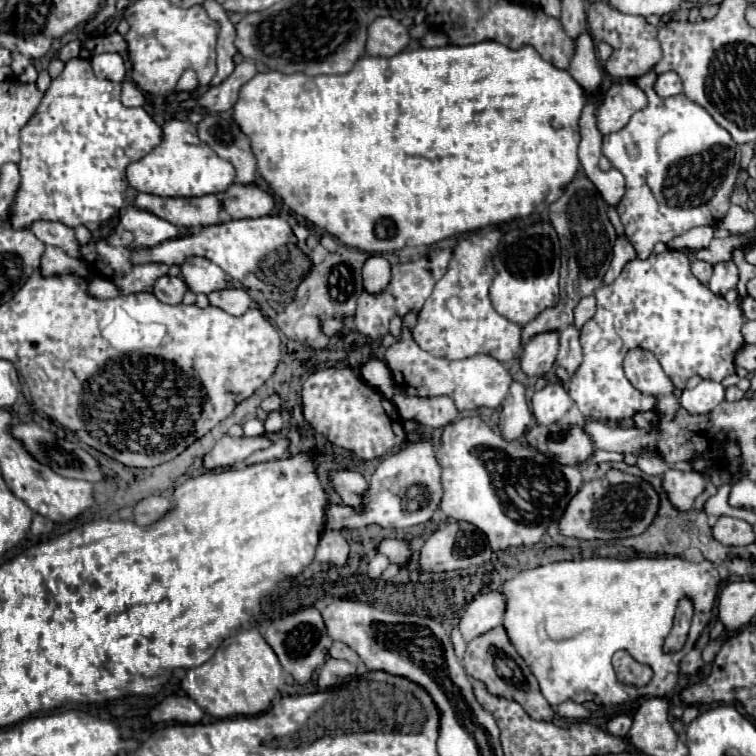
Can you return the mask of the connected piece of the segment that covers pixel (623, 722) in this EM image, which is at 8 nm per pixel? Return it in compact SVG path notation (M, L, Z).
M625 714L615 715L607 720L606 730L612 735L625 737L632 725L632 718Z

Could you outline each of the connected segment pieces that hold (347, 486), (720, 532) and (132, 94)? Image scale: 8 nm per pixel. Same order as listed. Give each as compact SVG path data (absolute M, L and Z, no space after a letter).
M349 469L329 471L329 481L345 505L353 505L353 507L361 505L361 493L367 489L367 481L361 473Z
M719 517L713 525L713 537L723 545L749 545L755 541L751 525L733 517Z
M125 81L125 83L123 83L123 89L121 89L121 103L123 103L125 107L141 107L143 101L145 101L143 93L141 93L133 83Z

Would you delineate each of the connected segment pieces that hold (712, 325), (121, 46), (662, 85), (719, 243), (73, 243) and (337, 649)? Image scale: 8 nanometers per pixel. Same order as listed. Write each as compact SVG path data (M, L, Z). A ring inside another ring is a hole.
M667 249L659 255L651 255L645 261L633 259L629 261L621 275L611 283L603 285L595 291L597 299L597 313L583 325L581 329L581 347L583 347L583 363L571 377L569 395L577 403L579 411L595 421L607 421L607 419L625 419L629 421L633 413L637 411L649 411L655 405L653 397L641 395L637 389L629 385L629 381L623 375L623 357L629 349L643 347L651 351L663 371L671 377L677 393L685 389L685 383L693 375L701 375L703 379L711 381L723 381L727 375L735 373L733 357L743 345L741 337L741 325L745 321L743 311L737 303L727 303L723 297L713 295L703 283L699 283L691 269L689 269L689 257L685 251Z
M113 33L109 37L103 37L101 43L97 41L97 47L95 47L95 53L99 51L115 51L115 53L125 53L127 51L127 41L123 35L119 33Z
M669 71L669 73L661 73L655 81L655 93L661 95L661 97L673 97L673 95L679 95L683 89L681 85L681 79L677 73Z
M729 235L727 239L713 239L707 249L699 249L699 251L691 251L691 253L693 253L695 259L701 259L701 261L715 265L715 263L721 263L721 261L731 261L731 251L735 247L743 247L747 243L749 243L749 237Z
M35 221L31 225L31 231L37 235L37 239L41 239L45 245L55 245L61 247L67 255L77 257L79 253L79 243L73 235L73 229L63 225L63 223L55 223L55 221Z
M335 641L333 643L333 647L329 649L329 655L333 657L333 659L345 659L345 661L349 661L349 663L353 663L353 665L357 665L361 659L359 659L359 655L351 649L351 647L347 647L345 643L341 643L341 641Z

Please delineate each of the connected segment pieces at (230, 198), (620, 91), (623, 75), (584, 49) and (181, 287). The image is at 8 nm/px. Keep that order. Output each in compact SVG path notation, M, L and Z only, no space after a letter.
M233 183L229 191L219 195L223 211L231 219L245 219L245 217L263 217L267 215L275 201L269 193L259 189L257 185L239 185Z
M633 81L613 83L603 93L601 103L597 105L597 111L595 111L597 129L603 135L615 133L627 125L627 121L635 111L643 109L645 105L647 105L647 97Z
M605 1L591 3L587 9L587 23L589 23L589 33L595 43L609 43L613 47L611 57L605 61L605 71L615 77L615 79L635 79L639 75L645 75L655 67L655 63L661 57L661 47L657 41L657 27L649 25L645 17L637 15L625 15Z
M587 33L577 37L575 57L571 59L569 73L589 95L597 93L601 85L601 69L595 57L595 45Z
M159 277L157 283L153 285L153 295L169 305L177 305L183 299L183 293L187 291L187 285L179 277Z

